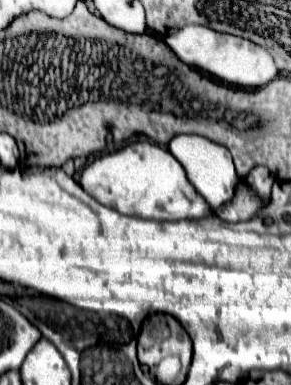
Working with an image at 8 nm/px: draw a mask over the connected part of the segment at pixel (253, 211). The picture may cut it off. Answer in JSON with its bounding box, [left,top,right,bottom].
[217,183,267,223]

